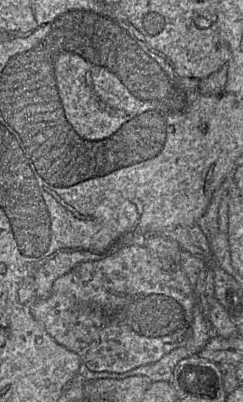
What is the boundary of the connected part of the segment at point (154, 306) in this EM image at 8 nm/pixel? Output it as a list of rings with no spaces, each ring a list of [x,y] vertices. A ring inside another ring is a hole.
[[[127,245],[103,259],[82,262],[57,278],[53,284],[51,295],[47,299],[36,301],[31,307],[31,314],[58,344],[76,353],[81,362],[91,371],[125,373],[144,365],[156,363],[172,350],[185,346],[193,334],[193,311],[196,304],[197,298],[194,289],[180,264],[174,264],[173,261],[157,257],[145,246]]]

